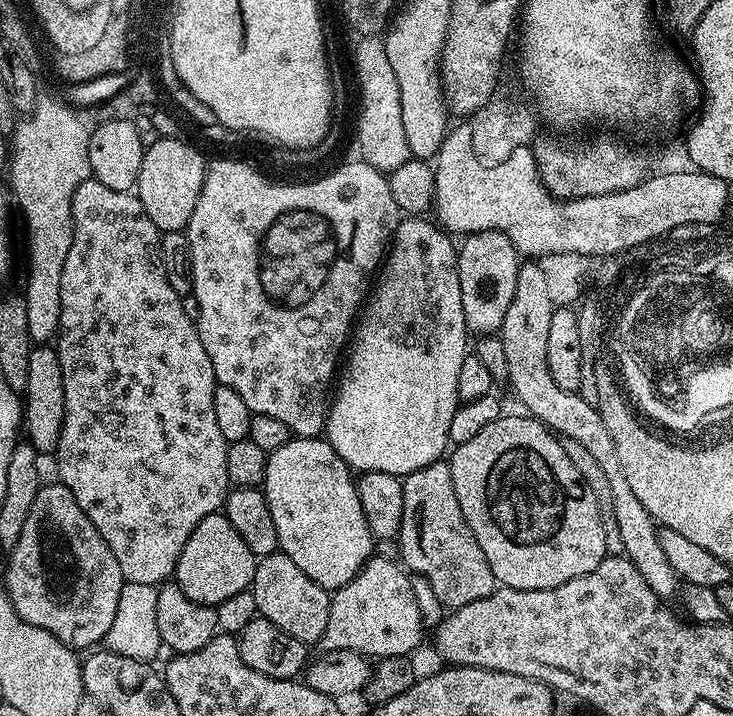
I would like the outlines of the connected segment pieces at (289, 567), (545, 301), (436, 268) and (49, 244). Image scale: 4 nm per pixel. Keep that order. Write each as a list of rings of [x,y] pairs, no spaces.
[[[277,550],[257,559],[250,591],[254,594],[257,613],[274,622],[278,630],[286,630],[290,638],[298,638],[298,642],[309,646],[321,643],[322,630],[326,630],[330,618],[329,589],[318,586],[314,578],[306,578],[286,553]]]
[[[536,262],[521,263],[518,270],[518,282],[514,286],[514,298],[510,298],[510,306],[506,310],[506,318],[502,318],[502,326],[498,333],[502,346],[506,350],[506,370],[508,384],[514,395],[520,399],[525,413],[532,419],[544,424],[557,437],[578,442],[599,463],[599,468],[606,474],[614,498],[614,517],[618,522],[619,533],[625,543],[623,555],[638,566],[638,574],[646,578],[646,586],[654,590],[661,600],[671,601],[671,596],[681,591],[682,581],[674,574],[674,566],[666,559],[666,550],[662,550],[662,542],[658,525],[652,516],[638,502],[634,490],[626,482],[626,474],[622,474],[622,462],[618,462],[618,450],[606,426],[598,414],[595,403],[583,400],[579,392],[567,392],[562,386],[554,383],[550,375],[550,366],[546,366],[546,346],[550,335],[550,318],[554,311],[554,303],[547,286],[547,276],[541,265]]]
[[[404,218],[396,228],[396,235],[386,252],[386,259],[378,272],[378,279],[363,305],[358,316],[358,323],[354,328],[354,335],[346,348],[346,355],[342,360],[342,367],[338,372],[338,383],[334,388],[334,395],[330,400],[330,407],[326,417],[326,439],[330,446],[348,463],[348,467],[357,473],[381,472],[394,474],[398,477],[409,476],[414,470],[422,470],[422,466],[430,466],[435,460],[441,459],[449,451],[450,422],[454,419],[456,409],[462,401],[458,394],[458,373],[464,357],[470,352],[470,333],[466,326],[466,314],[462,314],[462,286],[458,282],[457,245],[452,245],[453,237],[437,226],[428,218]]]
[[[37,99],[24,121],[17,123],[10,133],[10,169],[12,184],[10,192],[14,204],[24,215],[24,228],[28,231],[28,285],[22,288],[25,298],[29,338],[44,346],[55,341],[60,331],[62,314],[62,266],[70,252],[72,241],[72,199],[74,190],[82,186],[92,175],[90,170],[89,125],[80,121],[81,113],[73,105],[60,100]]]

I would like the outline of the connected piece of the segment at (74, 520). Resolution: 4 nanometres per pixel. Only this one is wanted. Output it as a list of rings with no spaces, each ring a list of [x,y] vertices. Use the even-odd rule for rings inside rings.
[[[45,483],[37,490],[37,497],[34,498],[25,525],[22,526],[21,537],[18,538],[17,545],[7,553],[6,558],[8,558],[8,569],[4,572],[3,591],[7,592],[16,613],[26,622],[30,622],[30,626],[38,626],[42,630],[54,634],[54,638],[58,638],[66,647],[73,650],[81,650],[80,648],[92,650],[103,641],[105,634],[110,630],[111,623],[114,622],[114,614],[118,614],[118,594],[122,594],[122,586],[126,581],[122,574],[122,566],[118,566],[118,558],[114,558],[114,554],[110,554],[106,542],[102,542],[102,534],[98,534],[98,530],[94,530],[94,522],[90,522],[90,518],[86,518],[82,506],[78,506],[74,494],[70,494],[70,490],[64,484]]]

